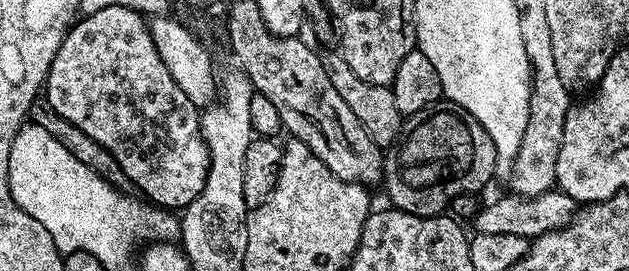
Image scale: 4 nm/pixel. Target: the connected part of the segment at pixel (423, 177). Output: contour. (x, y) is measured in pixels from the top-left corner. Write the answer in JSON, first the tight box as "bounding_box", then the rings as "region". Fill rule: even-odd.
{"bounding_box":[382,101,496,218],"region":[[[445,101],[443,104],[427,106],[407,115],[400,127],[400,135],[387,147],[383,155],[384,172],[382,187],[388,193],[393,207],[407,214],[417,214],[423,218],[435,218],[449,209],[451,201],[463,194],[480,192],[496,174],[496,149],[482,124],[474,120],[460,106]]]}

